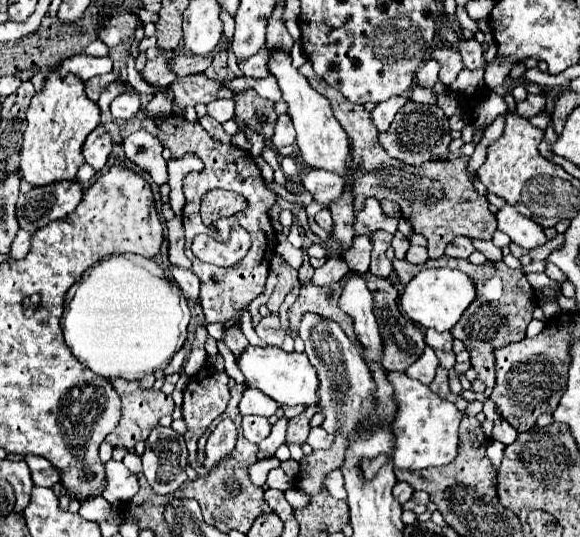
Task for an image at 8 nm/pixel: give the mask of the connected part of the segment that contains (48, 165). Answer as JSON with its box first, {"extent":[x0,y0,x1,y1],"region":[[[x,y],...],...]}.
{"extent":[20,66,100,186],"region":[[[58,66],[46,74],[44,86],[34,94],[26,112],[26,132],[20,150],[20,172],[32,186],[44,186],[58,180],[74,180],[76,170],[84,164],[82,144],[86,136],[100,124],[100,108],[84,92],[78,76],[60,76]]]}

